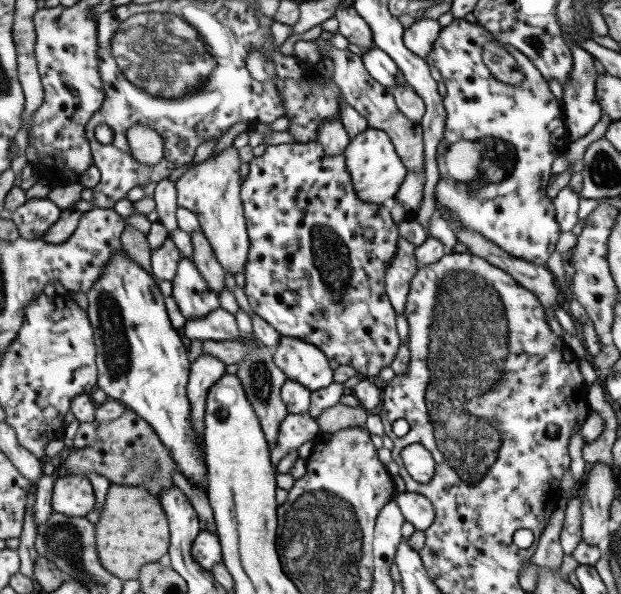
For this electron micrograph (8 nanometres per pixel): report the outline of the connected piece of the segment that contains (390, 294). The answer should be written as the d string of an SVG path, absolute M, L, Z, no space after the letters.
M405 238L398 239L396 252L386 269L385 294L397 314L405 311L407 297L410 294L411 281L419 268L415 257L414 244Z

